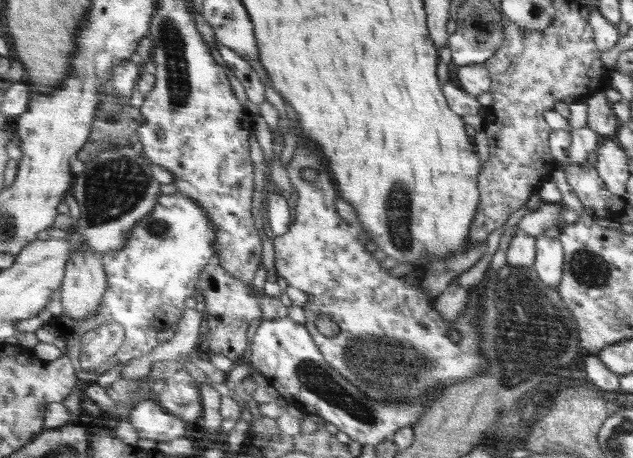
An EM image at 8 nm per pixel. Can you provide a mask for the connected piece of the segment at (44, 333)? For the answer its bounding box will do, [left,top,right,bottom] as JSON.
[36,193,217,383]

